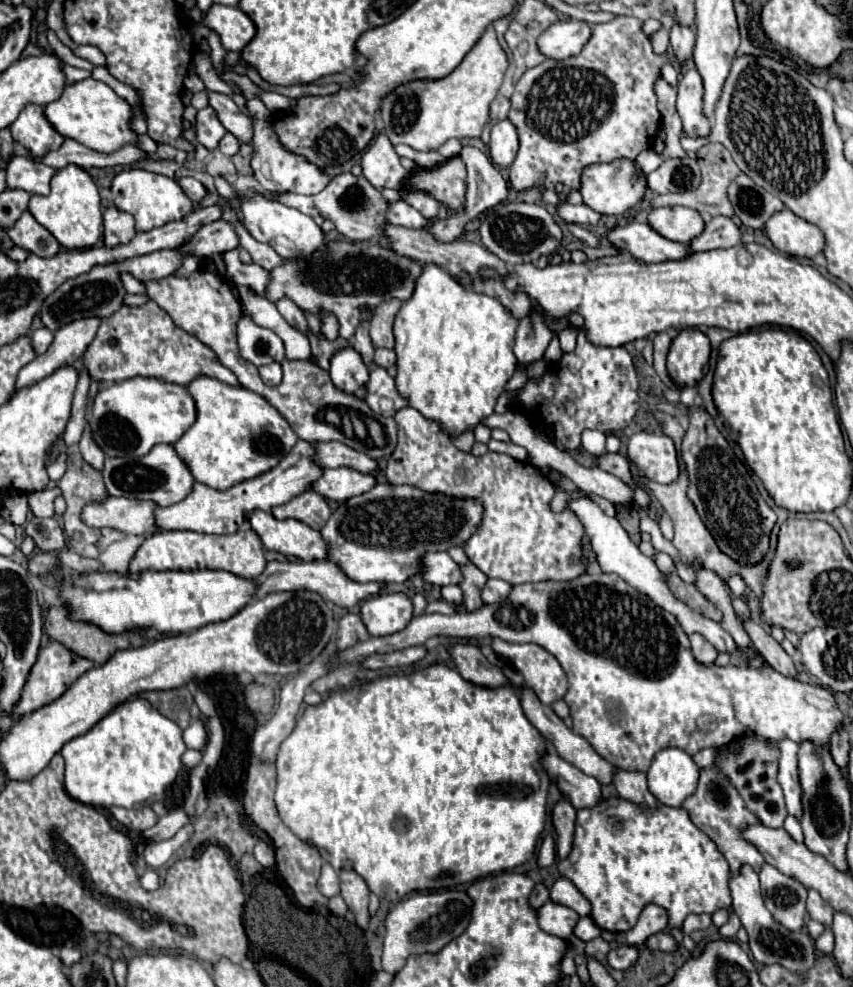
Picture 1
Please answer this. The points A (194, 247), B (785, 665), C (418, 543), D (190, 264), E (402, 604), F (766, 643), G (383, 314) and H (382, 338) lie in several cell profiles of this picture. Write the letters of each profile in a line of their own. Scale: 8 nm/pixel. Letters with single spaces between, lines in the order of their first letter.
A
B F
C
D
E
G H

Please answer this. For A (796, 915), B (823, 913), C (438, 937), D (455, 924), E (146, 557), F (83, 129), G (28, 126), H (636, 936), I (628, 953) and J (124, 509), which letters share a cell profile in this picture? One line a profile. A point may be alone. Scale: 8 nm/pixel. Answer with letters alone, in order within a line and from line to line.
A
B
C D
E
F
G
H
I
J

